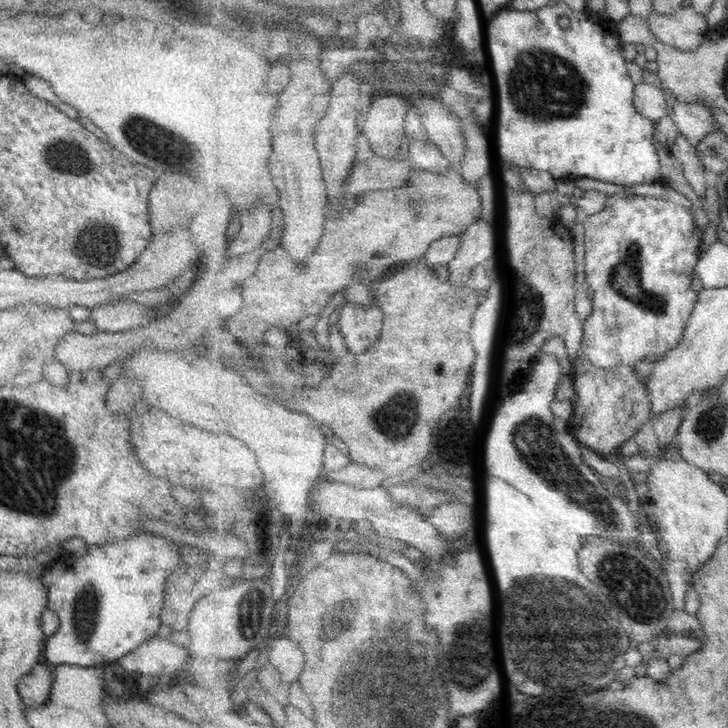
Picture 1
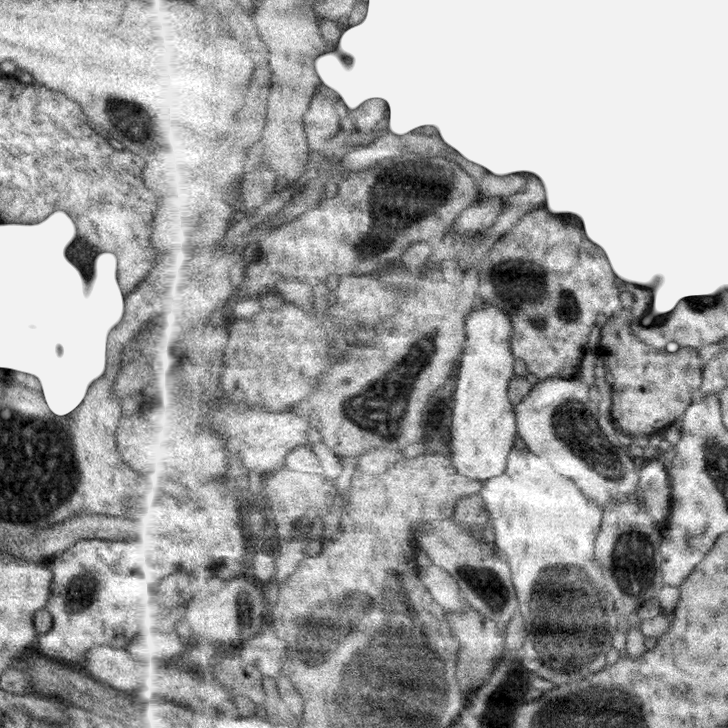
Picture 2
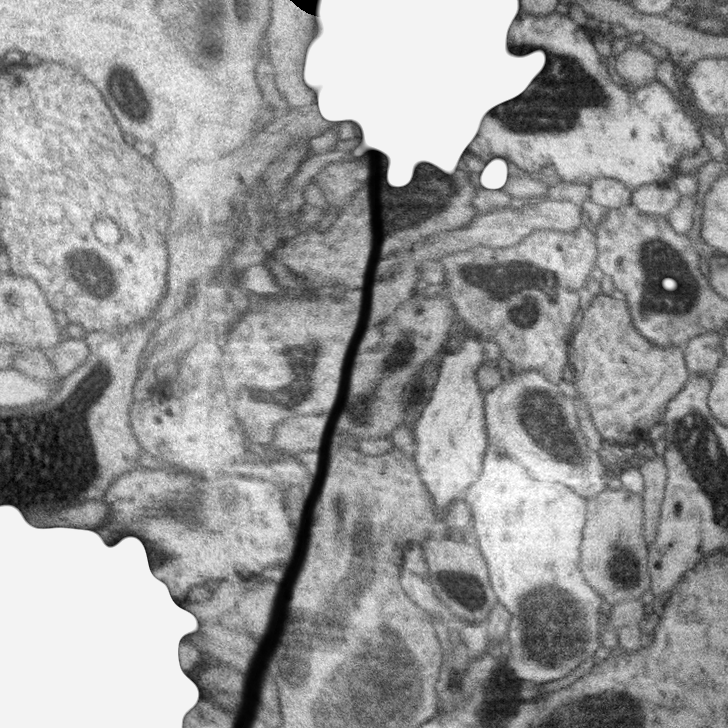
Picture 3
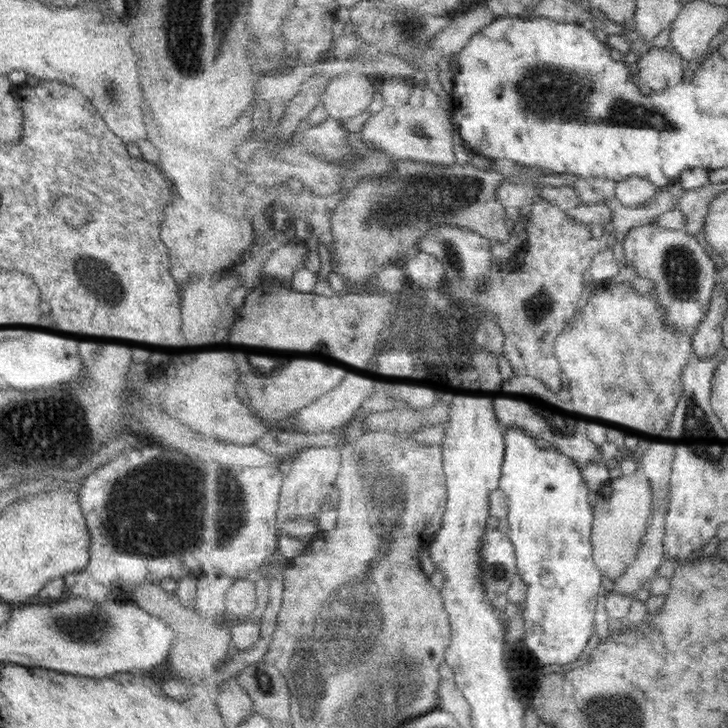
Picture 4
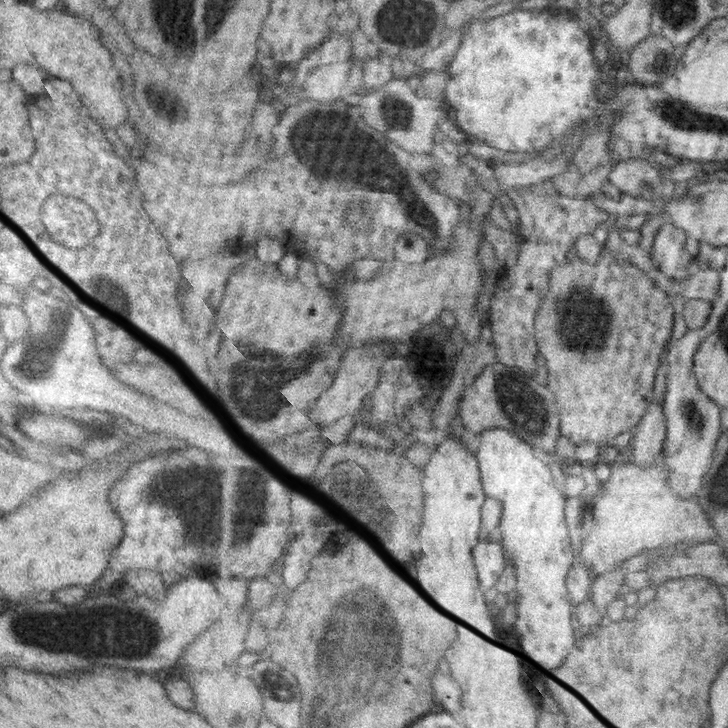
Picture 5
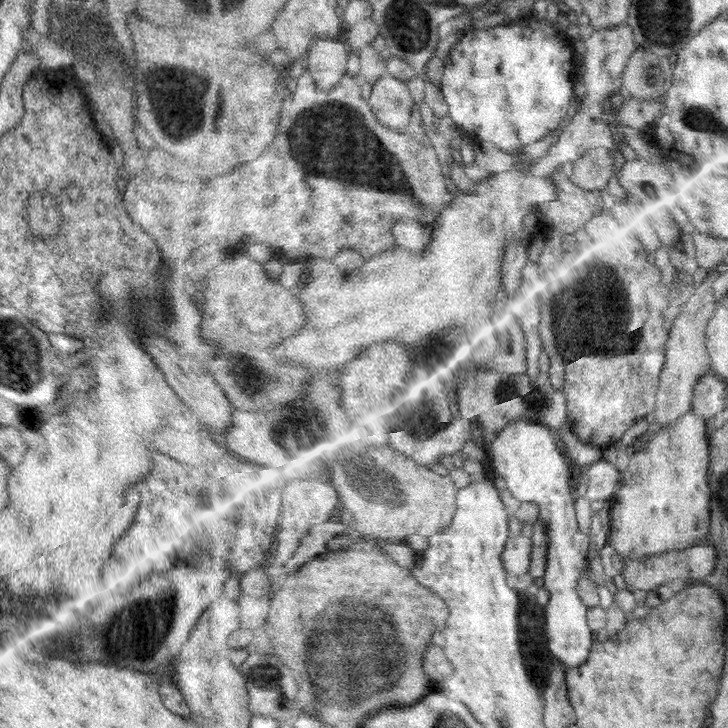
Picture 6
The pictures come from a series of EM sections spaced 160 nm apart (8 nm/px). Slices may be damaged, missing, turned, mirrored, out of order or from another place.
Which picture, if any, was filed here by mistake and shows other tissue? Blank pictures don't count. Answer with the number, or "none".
none

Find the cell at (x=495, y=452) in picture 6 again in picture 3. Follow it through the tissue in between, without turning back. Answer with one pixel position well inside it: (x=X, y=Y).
(x=531, y=531)

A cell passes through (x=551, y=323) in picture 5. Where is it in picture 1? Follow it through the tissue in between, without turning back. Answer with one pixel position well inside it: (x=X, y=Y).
(x=612, y=404)

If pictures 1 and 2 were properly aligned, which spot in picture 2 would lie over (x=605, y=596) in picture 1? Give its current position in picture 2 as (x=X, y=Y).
(x=613, y=584)

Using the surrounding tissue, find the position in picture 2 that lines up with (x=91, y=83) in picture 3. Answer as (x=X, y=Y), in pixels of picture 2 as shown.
(x=85, y=92)

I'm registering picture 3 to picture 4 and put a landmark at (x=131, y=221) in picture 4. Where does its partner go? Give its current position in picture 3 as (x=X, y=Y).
(x=136, y=219)

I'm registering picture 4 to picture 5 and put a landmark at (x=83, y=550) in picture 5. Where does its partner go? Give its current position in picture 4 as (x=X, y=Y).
(x=72, y=540)

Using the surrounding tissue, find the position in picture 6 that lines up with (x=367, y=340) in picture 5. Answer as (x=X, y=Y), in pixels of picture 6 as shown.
(x=369, y=353)

